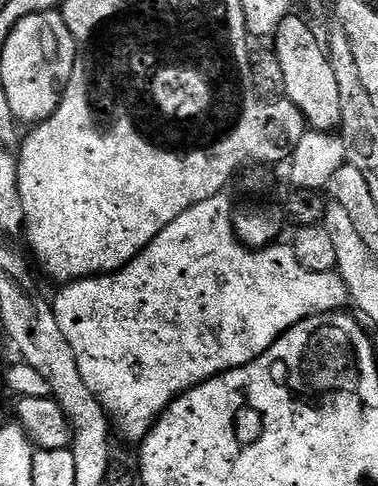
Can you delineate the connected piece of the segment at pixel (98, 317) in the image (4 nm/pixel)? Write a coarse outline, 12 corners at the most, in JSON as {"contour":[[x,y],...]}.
{"contour":[[227,194],[57,290],[115,430],[349,306]]}

